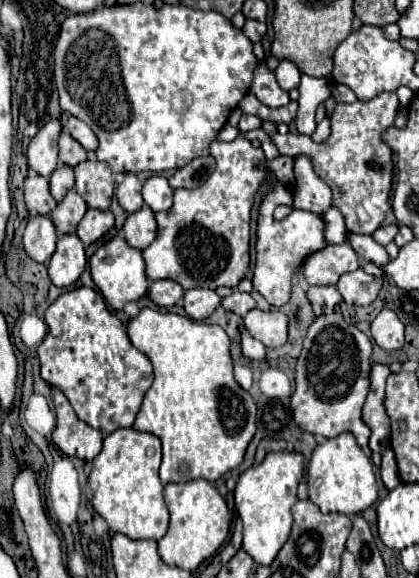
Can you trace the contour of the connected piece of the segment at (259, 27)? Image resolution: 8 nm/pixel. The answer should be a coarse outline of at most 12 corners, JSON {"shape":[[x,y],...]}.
{"shape":[[247,20],[245,36],[255,44],[265,36],[265,24]]}

